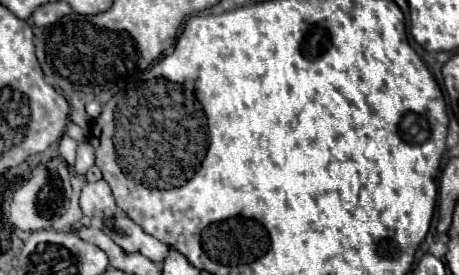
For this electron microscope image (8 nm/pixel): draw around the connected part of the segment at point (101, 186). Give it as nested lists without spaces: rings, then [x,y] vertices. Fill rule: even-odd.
[[[105,180],[99,182],[87,182],[81,190],[81,210],[85,216],[89,218],[105,218],[105,216],[113,216],[117,210],[115,198],[111,194],[111,188]]]

